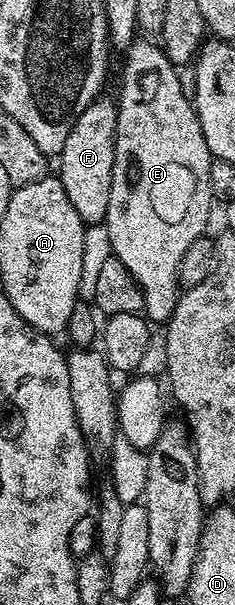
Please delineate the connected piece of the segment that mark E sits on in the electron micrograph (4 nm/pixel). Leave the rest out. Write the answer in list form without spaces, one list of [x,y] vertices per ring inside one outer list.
[[[147,37],[136,38],[130,47],[126,48],[125,55],[128,55],[127,64],[123,67],[123,80],[119,83],[119,95],[117,94],[117,133],[115,134],[115,160],[113,161],[113,189],[109,193],[109,209],[105,226],[109,229],[109,241],[111,242],[112,256],[135,278],[135,283],[139,286],[138,294],[141,296],[141,307],[146,318],[152,324],[163,325],[170,319],[175,301],[181,294],[179,285],[179,266],[181,257],[185,257],[185,249],[193,245],[205,234],[207,228],[207,218],[211,215],[211,186],[209,185],[209,165],[212,161],[212,153],[207,148],[207,142],[201,129],[199,115],[195,112],[195,104],[185,97],[181,91],[181,82],[178,81],[179,72],[169,61],[169,57],[163,52],[162,46],[158,42]]]

